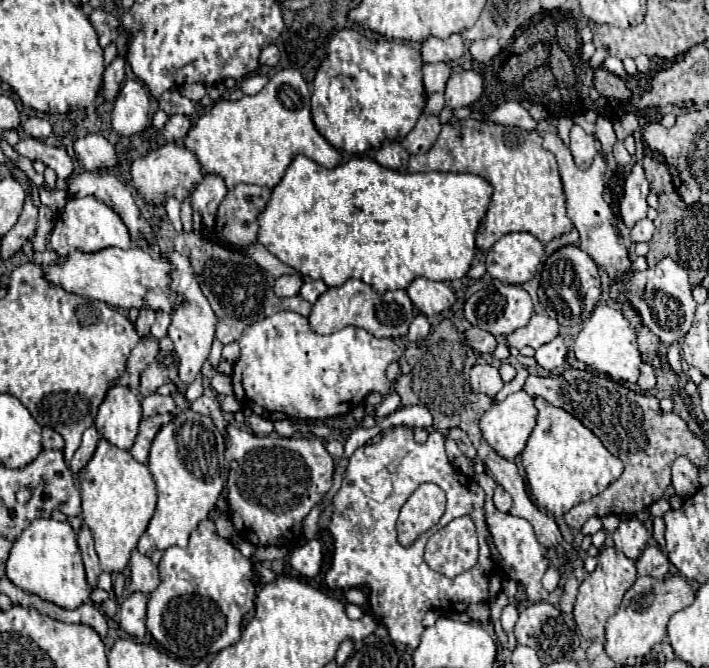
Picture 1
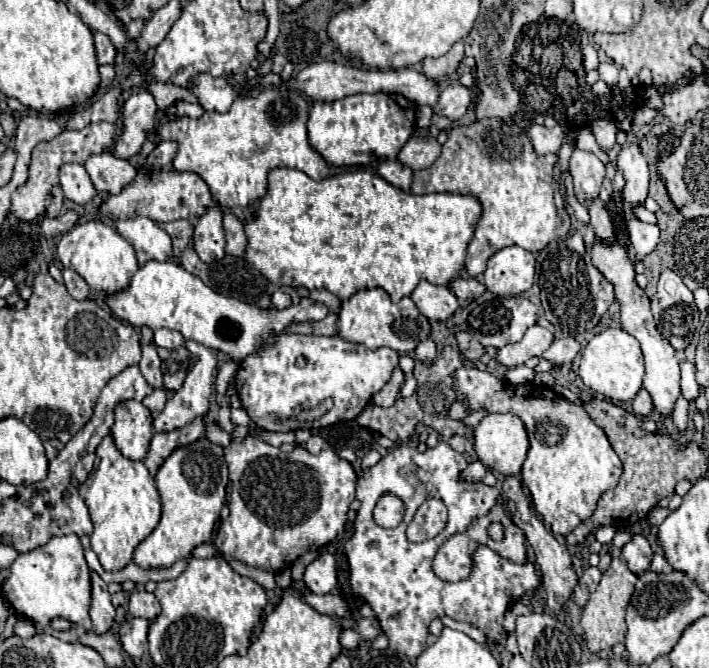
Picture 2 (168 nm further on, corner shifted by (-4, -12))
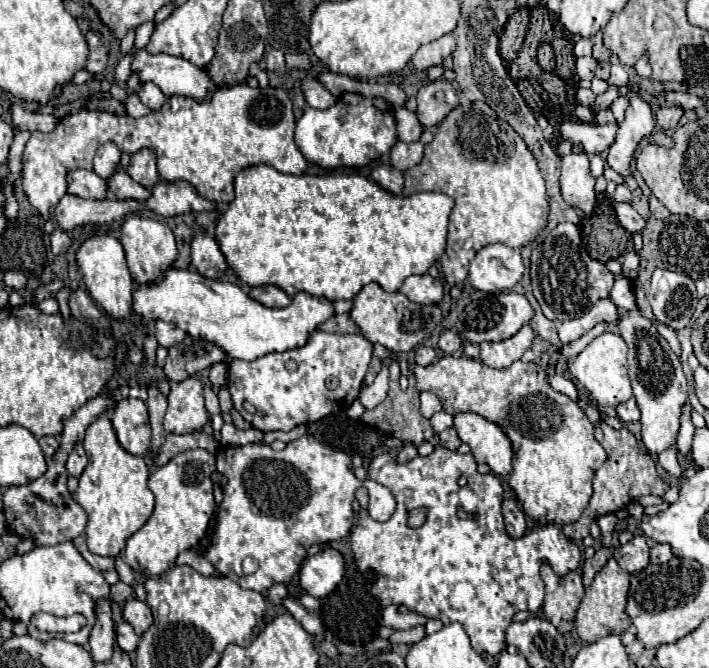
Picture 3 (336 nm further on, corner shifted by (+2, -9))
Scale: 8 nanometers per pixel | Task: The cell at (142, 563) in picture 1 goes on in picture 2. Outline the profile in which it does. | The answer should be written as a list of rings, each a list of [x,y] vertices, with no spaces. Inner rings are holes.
[[[138,588],[130,594],[130,614],[136,618],[146,618],[146,620],[154,620],[160,612],[160,604],[156,600],[154,594]]]

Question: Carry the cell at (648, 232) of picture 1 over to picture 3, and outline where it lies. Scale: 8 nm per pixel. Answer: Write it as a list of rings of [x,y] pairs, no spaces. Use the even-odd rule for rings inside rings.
[[[614,203],[614,209],[616,209],[616,215],[618,215],[620,225],[622,225],[630,235],[644,231],[646,221],[644,221],[644,217],[640,217],[640,215],[634,211],[632,205],[628,205],[628,203]]]

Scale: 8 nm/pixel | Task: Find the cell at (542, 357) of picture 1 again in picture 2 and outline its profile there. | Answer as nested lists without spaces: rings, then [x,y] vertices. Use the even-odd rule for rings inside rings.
[[[568,336],[568,338],[554,340],[552,346],[544,352],[544,358],[550,360],[552,364],[556,364],[556,366],[564,366],[564,364],[574,360],[578,350],[580,350],[580,342],[572,336]]]

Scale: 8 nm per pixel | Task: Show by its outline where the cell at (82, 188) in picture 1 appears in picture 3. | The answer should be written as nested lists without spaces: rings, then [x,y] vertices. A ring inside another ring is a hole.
[[[138,215],[128,217],[122,223],[120,233],[122,233],[120,243],[124,245],[124,251],[126,251],[126,263],[136,281],[152,281],[152,277],[156,277],[156,273],[160,273],[160,269],[166,269],[168,265],[172,265],[178,255],[176,243],[174,243],[174,233],[168,229],[168,225],[164,225],[156,219],[138,217]]]

